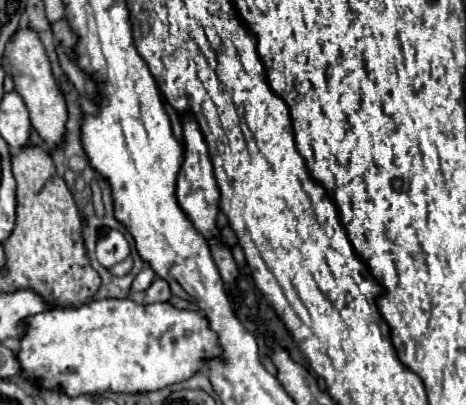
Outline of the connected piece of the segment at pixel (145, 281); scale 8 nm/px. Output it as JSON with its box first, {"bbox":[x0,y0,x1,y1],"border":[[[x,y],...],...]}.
{"bbox":[131,267,155,295],"border":[[[145,267],[145,269],[139,273],[139,277],[135,277],[135,281],[133,281],[133,287],[131,287],[131,295],[133,295],[135,291],[145,291],[145,289],[151,285],[153,277],[155,277],[153,269],[151,269],[151,267]]]}

